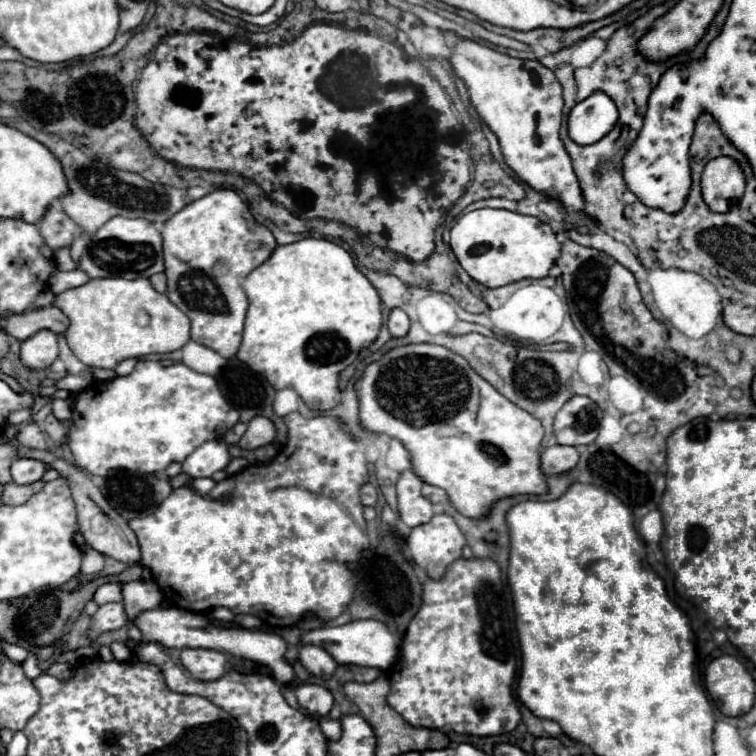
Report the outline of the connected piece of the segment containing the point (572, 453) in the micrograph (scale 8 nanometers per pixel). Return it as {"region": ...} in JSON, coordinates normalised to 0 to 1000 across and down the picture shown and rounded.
{"region":[[[731,589],[716,599],[716,623],[721,628],[737,628],[755,623],[766,610],[766,599],[753,589]]]}

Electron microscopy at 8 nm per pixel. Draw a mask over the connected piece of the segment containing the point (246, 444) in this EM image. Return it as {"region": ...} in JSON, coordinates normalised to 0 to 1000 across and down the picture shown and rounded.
{"region":[[[335,552],[329,557],[327,570],[321,573],[316,591],[319,594],[340,594],[348,589],[356,589],[364,581],[364,562],[353,552]]]}

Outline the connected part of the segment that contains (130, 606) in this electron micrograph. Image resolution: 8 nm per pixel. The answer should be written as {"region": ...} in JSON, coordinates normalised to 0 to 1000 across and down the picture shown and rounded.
{"region":[[[173,769],[163,774],[163,798],[171,821],[176,821],[184,811],[210,803],[216,784],[205,769]]]}

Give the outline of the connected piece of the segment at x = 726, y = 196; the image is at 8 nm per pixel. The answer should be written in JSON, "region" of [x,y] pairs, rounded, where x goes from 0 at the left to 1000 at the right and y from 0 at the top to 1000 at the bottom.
{"region":[[[962,208],[940,210],[927,231],[927,255],[935,274],[946,282],[970,276],[985,253],[985,234],[980,221]]]}

